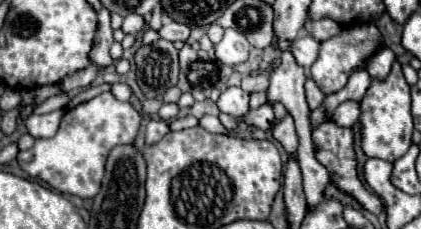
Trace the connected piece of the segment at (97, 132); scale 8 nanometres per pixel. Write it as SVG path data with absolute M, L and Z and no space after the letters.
M103 93L87 103L67 109L59 131L51 139L35 139L35 145L17 155L19 167L33 179L45 181L63 195L93 199L105 175L105 161L113 147L133 145L141 127L141 113L131 101L117 101L113 93Z

